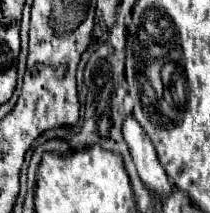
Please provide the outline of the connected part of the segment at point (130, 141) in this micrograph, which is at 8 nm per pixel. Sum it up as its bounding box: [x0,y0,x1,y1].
[122,114,172,196]

